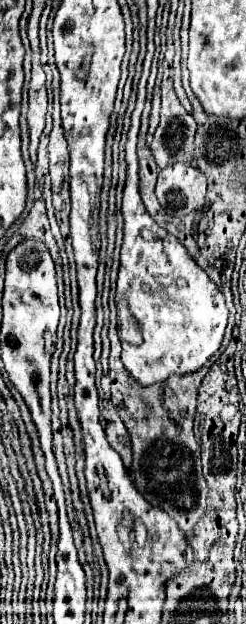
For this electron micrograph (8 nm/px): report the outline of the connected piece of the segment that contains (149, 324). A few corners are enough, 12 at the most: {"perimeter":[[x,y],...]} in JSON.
{"perimeter":[[126,155],[116,289],[142,325],[122,343],[148,387],[200,369],[224,293],[148,215]]}

